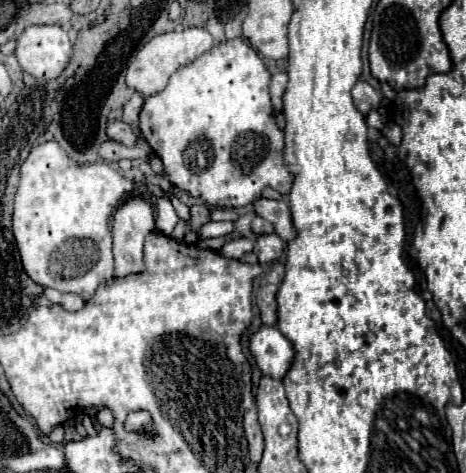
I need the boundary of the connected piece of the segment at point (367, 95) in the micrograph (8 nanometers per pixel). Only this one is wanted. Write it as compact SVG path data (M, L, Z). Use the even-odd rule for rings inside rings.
M359 80L355 86L353 86L353 100L355 100L355 106L357 110L361 112L365 117L370 110L378 109L383 96L377 88L373 88L369 82L365 80Z

